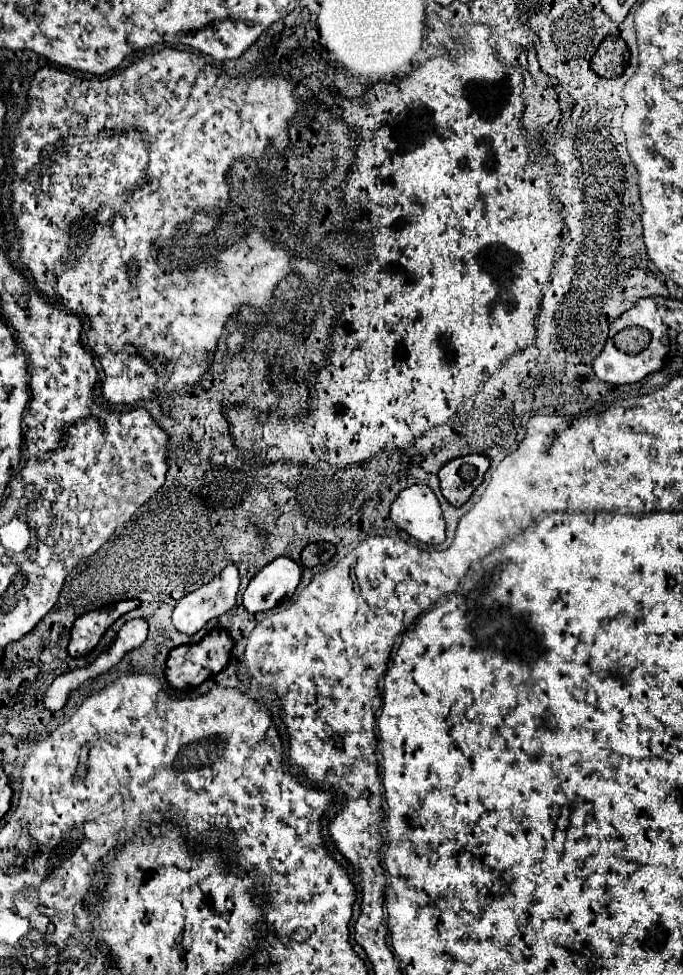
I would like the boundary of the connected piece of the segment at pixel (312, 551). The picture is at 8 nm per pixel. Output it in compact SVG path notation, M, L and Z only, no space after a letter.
M319 542L319 544L309 544L301 552L301 564L305 568L315 568L321 564L327 564L335 556L335 546L331 542Z

